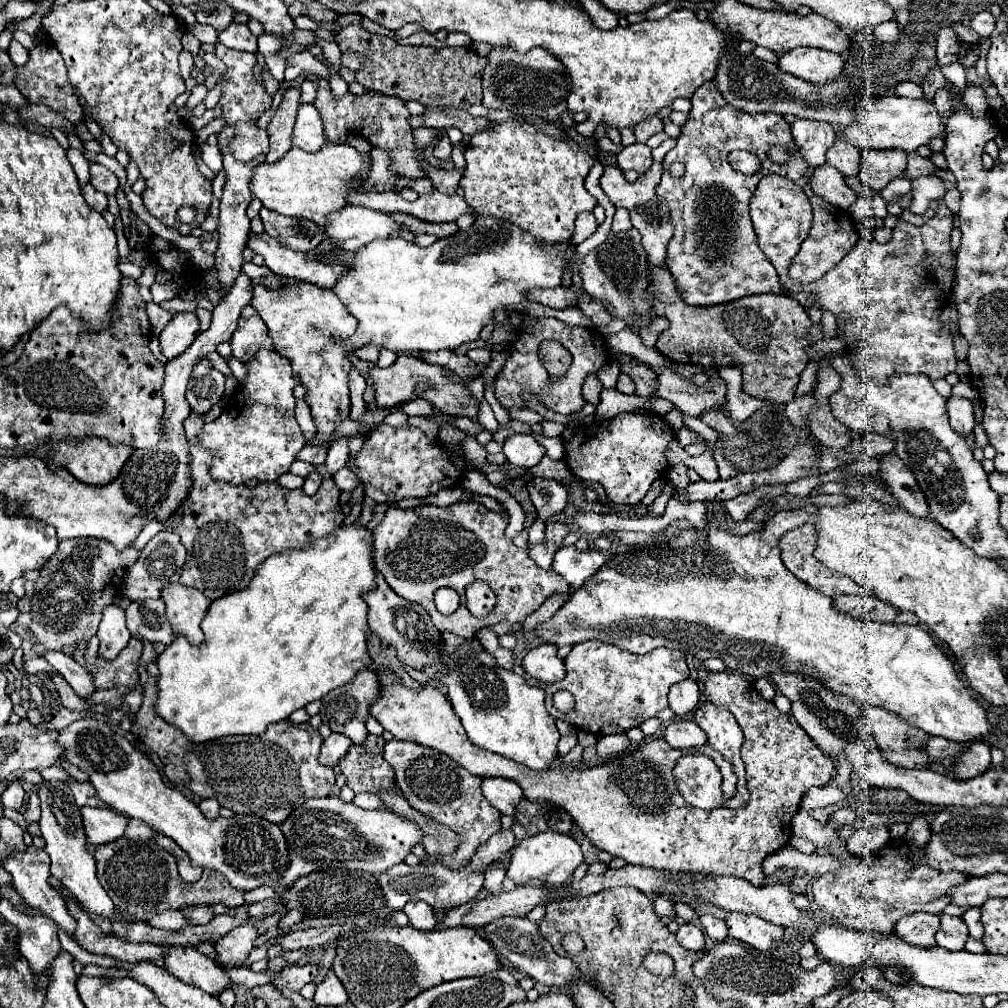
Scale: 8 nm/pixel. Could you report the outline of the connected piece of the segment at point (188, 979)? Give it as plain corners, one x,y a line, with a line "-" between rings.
168,947
162,961
168,973
188,985
200,987
210,995
228,989
228,977
224,975
224,969
194,947

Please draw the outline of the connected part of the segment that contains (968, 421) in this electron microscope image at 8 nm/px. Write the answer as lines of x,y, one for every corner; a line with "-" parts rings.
948,399
948,417
950,417
950,425
952,429
960,435
960,437
968,437
974,435
974,411
972,411
972,403
968,399

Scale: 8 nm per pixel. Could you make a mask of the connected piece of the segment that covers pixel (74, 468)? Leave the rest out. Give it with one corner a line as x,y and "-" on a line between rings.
86,437
86,441
78,441
78,445
68,445
66,441
60,441
60,443
54,443
52,447
54,447
54,457
50,459
50,465
64,467
78,481
86,485
108,485
110,481
114,481
120,475
122,465
128,461
128,457
134,451
126,445
110,445
108,441
98,437

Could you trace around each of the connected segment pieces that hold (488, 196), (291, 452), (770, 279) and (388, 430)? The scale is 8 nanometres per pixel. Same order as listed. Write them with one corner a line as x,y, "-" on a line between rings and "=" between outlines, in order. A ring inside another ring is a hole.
506,121
472,135
464,157
468,165
460,187
468,205
482,215
514,221
542,241
568,241
576,217
596,207
596,199
584,189
592,157
572,139
556,141
534,125
=
260,349
248,363
246,379
238,385
234,403
212,423
206,423
200,433
202,445
214,451
210,475
228,483
246,483
256,477
260,481
274,481
278,475
288,473
296,453
306,445
300,425
294,419
294,387
300,379
292,371
290,359
278,351
=
708,81
694,93
688,121
682,125
682,135
678,137
676,147
664,157
662,181
656,187
656,193
670,205
670,217
674,223
674,237
668,243
666,265
676,281
680,297
688,305
718,305
736,301
744,295
784,293
774,267
756,243
756,233
748,215
750,197
766,175
784,175
806,191
814,209
812,229
806,241
808,255
824,255
824,265
830,265
832,269
858,243
860,237
858,233
852,233
850,215
834,205
826,205
826,201
816,197
808,187
812,169
804,163
792,143
790,123
786,123
782,115
742,113
726,103
714,81
-
774,145
790,151
788,163
778,165
768,159
768,149
-
734,149
748,149
754,155
760,155
762,169
753,175
734,171
728,165
728,153
-
674,161
686,165
686,173
680,179
670,177
668,167
=
380,423
364,441
362,451
348,457
346,467
350,467
360,477
366,491
364,511
358,517
358,521
362,521
364,525
372,519
370,507
376,503
434,495
440,489
448,489
462,479
462,471
450,461
450,457
446,457
444,447
438,441
428,439
418,427
412,425
390,427

